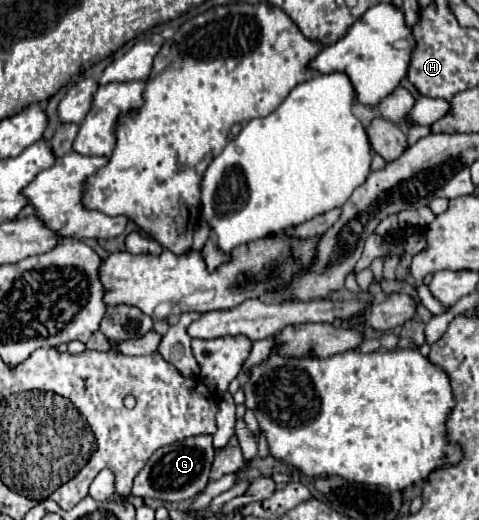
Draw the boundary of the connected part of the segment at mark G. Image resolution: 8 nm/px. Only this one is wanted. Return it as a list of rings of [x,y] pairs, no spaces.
[[[209,434],[191,436],[183,442],[163,446],[153,452],[145,468],[133,480],[133,496],[157,498],[163,502],[185,502],[195,498],[209,482],[209,470],[213,464],[213,444]]]

